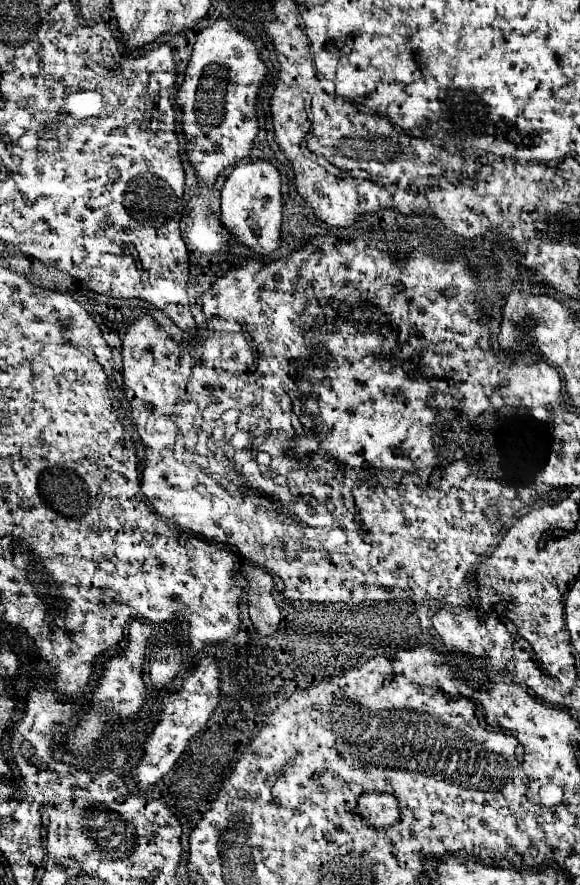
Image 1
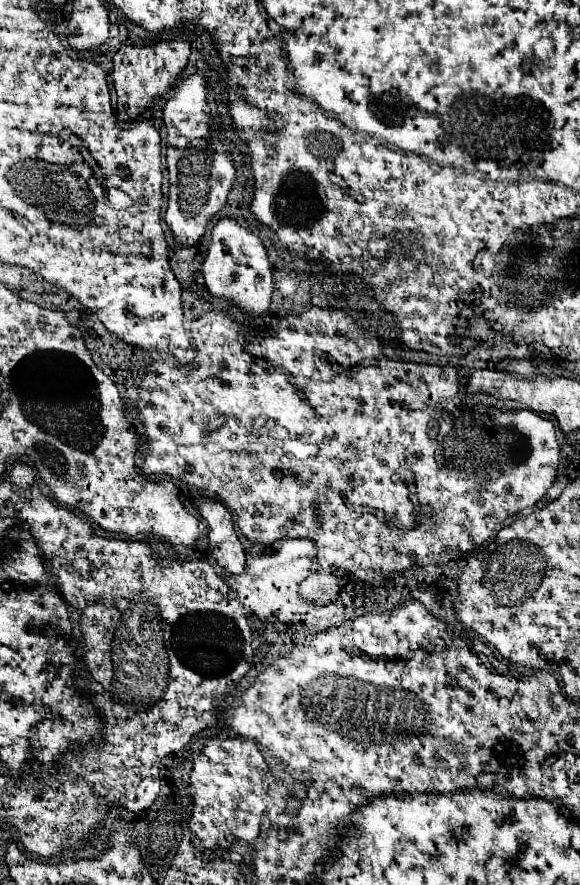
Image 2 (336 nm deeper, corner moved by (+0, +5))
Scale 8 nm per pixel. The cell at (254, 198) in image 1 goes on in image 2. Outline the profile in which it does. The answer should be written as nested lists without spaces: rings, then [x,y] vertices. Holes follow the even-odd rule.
[[[223,217],[213,227],[203,261],[203,275],[211,295],[231,299],[249,315],[267,315],[273,291],[273,269],[269,263],[267,247],[255,231],[239,225],[237,219]]]

